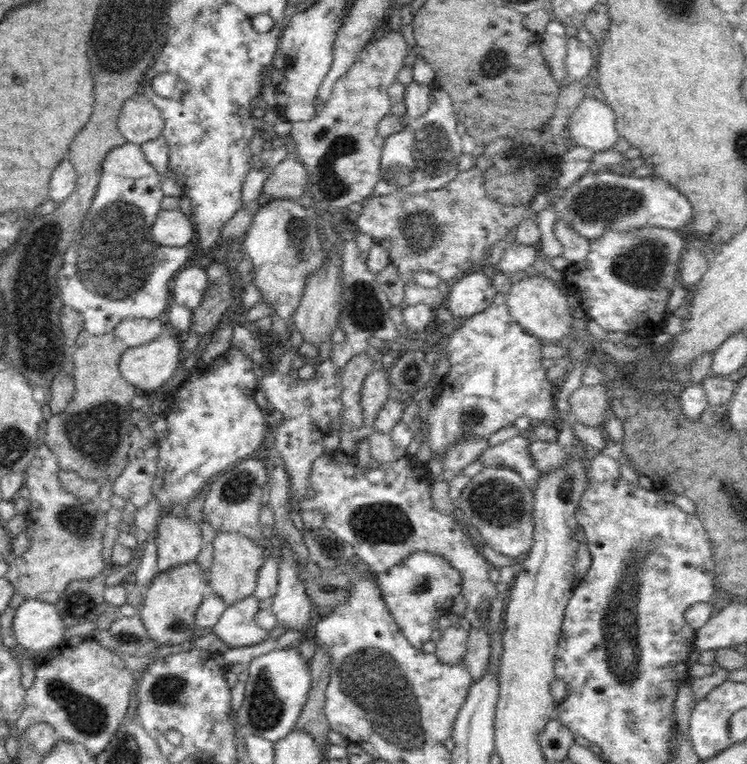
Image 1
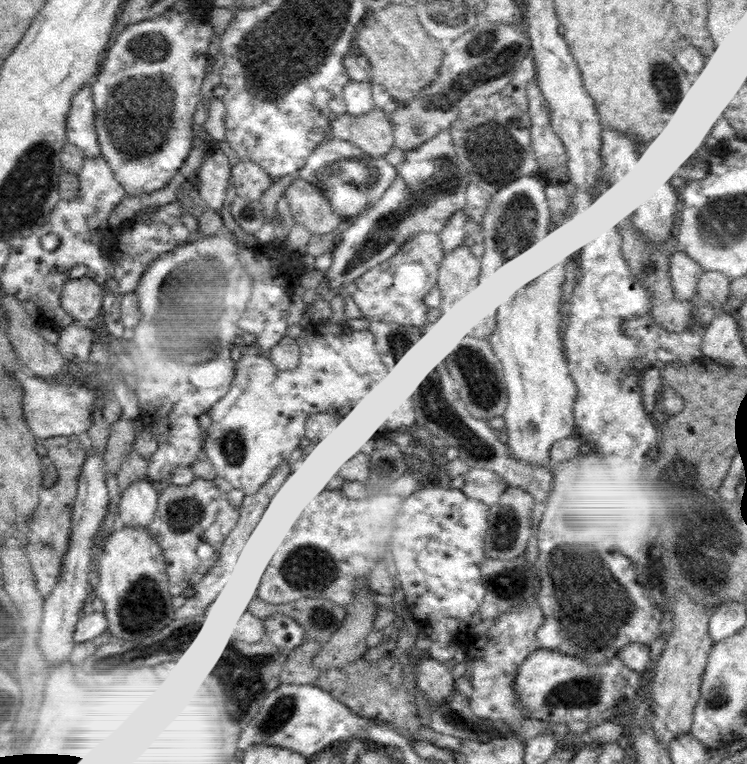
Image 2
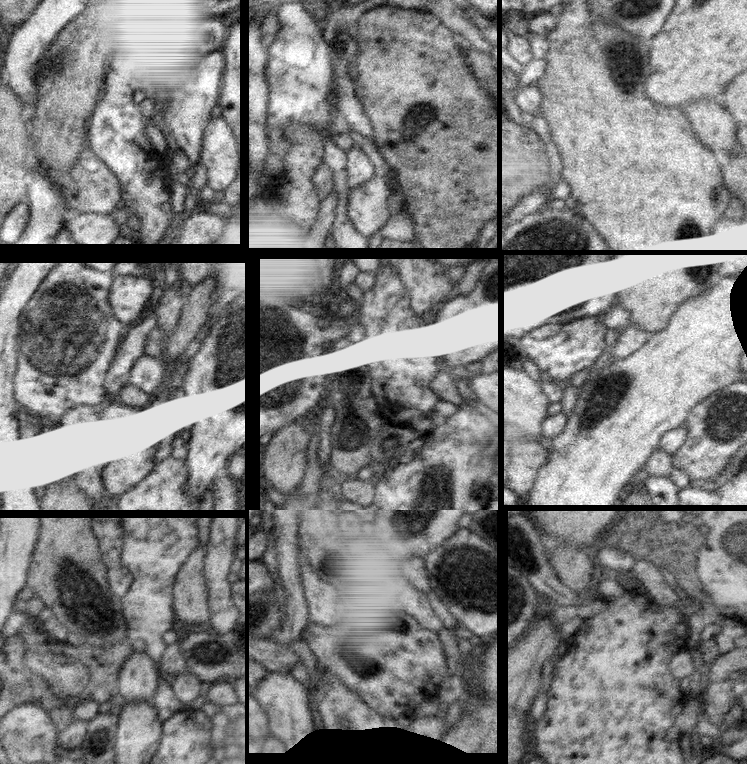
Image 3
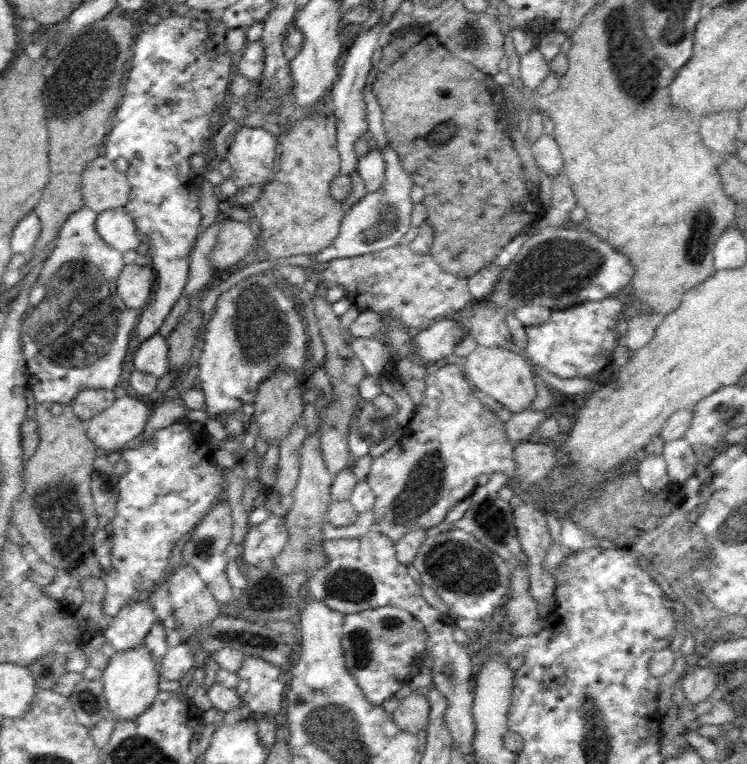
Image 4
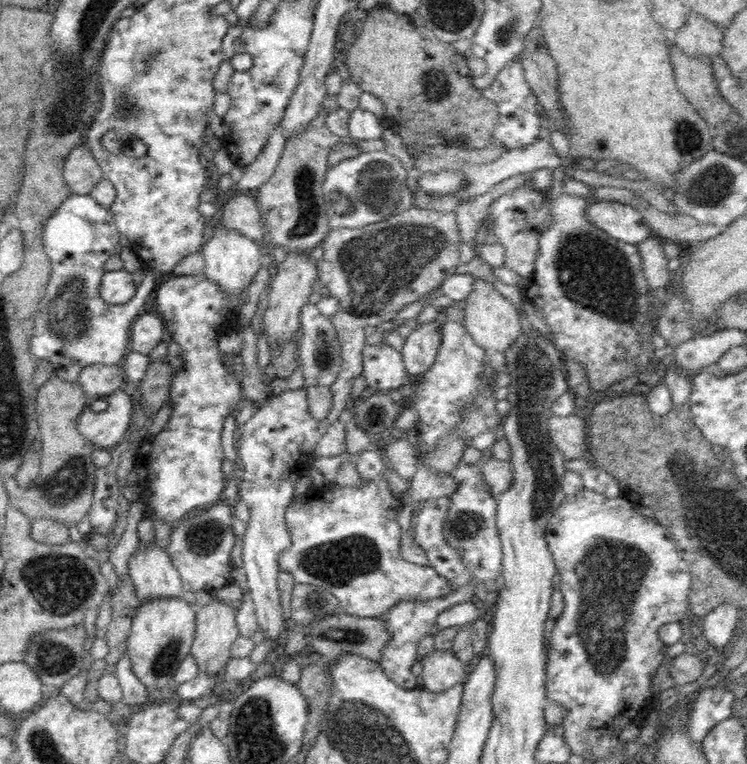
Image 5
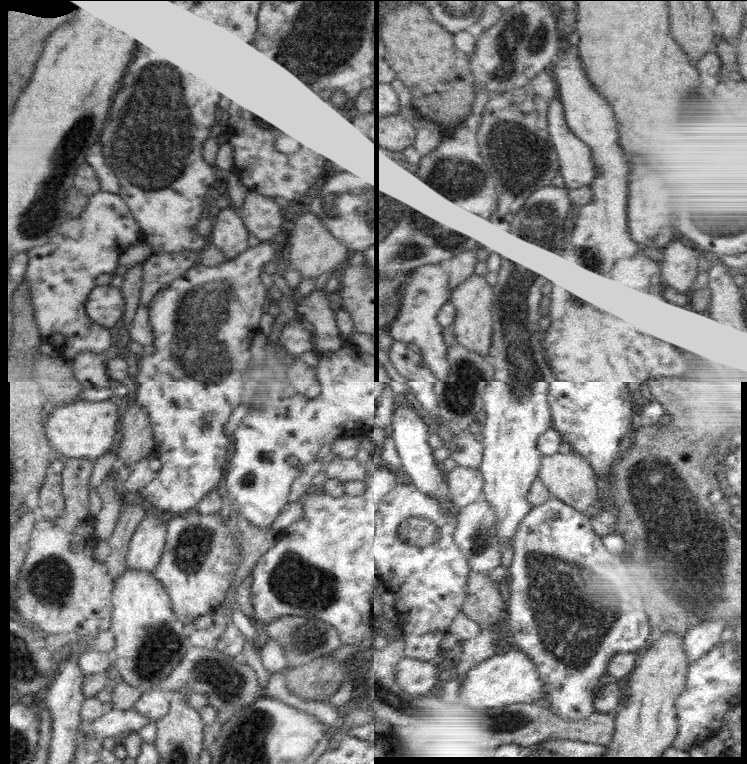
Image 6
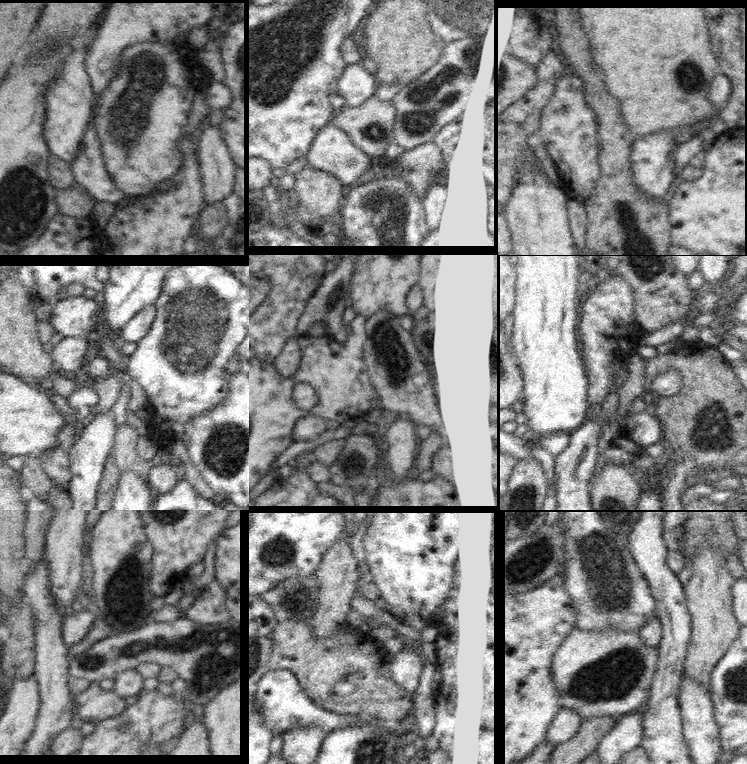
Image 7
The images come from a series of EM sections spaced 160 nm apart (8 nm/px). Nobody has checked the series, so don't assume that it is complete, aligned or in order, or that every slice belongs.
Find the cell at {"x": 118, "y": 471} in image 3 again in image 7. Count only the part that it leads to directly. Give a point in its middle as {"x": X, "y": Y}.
{"x": 7, "y": 416}

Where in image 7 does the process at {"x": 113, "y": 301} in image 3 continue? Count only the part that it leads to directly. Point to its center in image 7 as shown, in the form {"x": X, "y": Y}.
{"x": 75, "y": 318}

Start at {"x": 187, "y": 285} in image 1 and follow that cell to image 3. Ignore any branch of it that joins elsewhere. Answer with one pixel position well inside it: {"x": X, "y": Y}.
{"x": 148, "y": 374}

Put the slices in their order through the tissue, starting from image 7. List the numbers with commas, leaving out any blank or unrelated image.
7, 2, 6, 5, 1, 4, 3

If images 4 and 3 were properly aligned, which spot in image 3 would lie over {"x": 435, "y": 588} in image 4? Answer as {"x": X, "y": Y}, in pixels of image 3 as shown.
{"x": 445, "y": 594}

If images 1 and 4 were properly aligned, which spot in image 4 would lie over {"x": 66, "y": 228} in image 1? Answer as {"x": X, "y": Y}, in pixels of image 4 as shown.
{"x": 24, "y": 289}

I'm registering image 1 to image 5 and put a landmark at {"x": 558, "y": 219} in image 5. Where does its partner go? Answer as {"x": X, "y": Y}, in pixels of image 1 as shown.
{"x": 607, "y": 194}

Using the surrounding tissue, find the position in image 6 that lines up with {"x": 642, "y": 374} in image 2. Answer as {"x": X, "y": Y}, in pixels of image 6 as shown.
{"x": 630, "y": 381}

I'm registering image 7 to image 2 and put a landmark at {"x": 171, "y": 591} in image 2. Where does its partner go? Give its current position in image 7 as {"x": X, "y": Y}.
{"x": 155, "y": 590}

